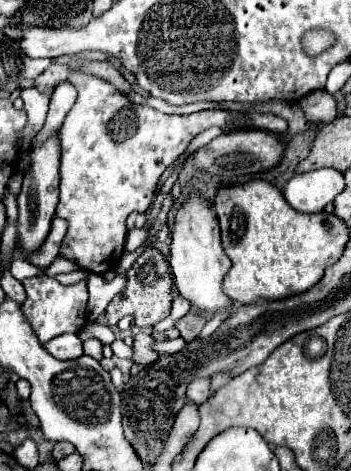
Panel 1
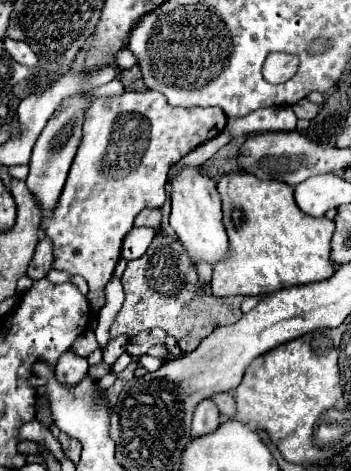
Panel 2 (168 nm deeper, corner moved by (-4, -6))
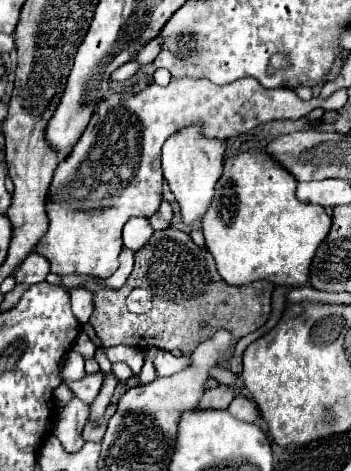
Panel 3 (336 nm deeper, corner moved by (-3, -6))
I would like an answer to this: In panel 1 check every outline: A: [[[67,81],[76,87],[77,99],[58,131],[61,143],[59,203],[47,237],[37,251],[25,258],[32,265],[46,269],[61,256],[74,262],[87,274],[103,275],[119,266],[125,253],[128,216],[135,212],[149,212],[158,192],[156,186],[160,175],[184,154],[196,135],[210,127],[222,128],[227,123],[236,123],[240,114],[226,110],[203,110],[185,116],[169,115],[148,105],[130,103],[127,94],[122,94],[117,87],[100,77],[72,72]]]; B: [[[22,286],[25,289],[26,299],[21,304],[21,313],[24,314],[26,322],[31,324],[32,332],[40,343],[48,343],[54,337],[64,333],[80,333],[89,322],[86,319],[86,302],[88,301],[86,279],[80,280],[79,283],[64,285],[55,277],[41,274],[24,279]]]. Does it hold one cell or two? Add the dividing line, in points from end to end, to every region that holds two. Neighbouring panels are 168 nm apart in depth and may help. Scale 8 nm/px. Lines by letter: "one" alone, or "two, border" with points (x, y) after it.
A: two, border (55, 216), (60, 216), (67, 223), (67, 228), (59, 247), (59, 255)
B: one

